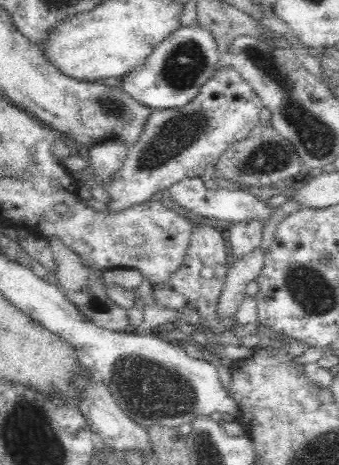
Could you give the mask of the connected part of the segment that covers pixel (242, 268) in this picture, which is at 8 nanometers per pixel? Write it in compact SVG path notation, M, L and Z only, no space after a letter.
M261 248L253 250L243 260L237 260L235 264L231 264L220 298L217 300L217 317L221 318L221 321L235 316L236 310L247 295L245 292L247 284L251 280L256 280L263 266L264 252Z

